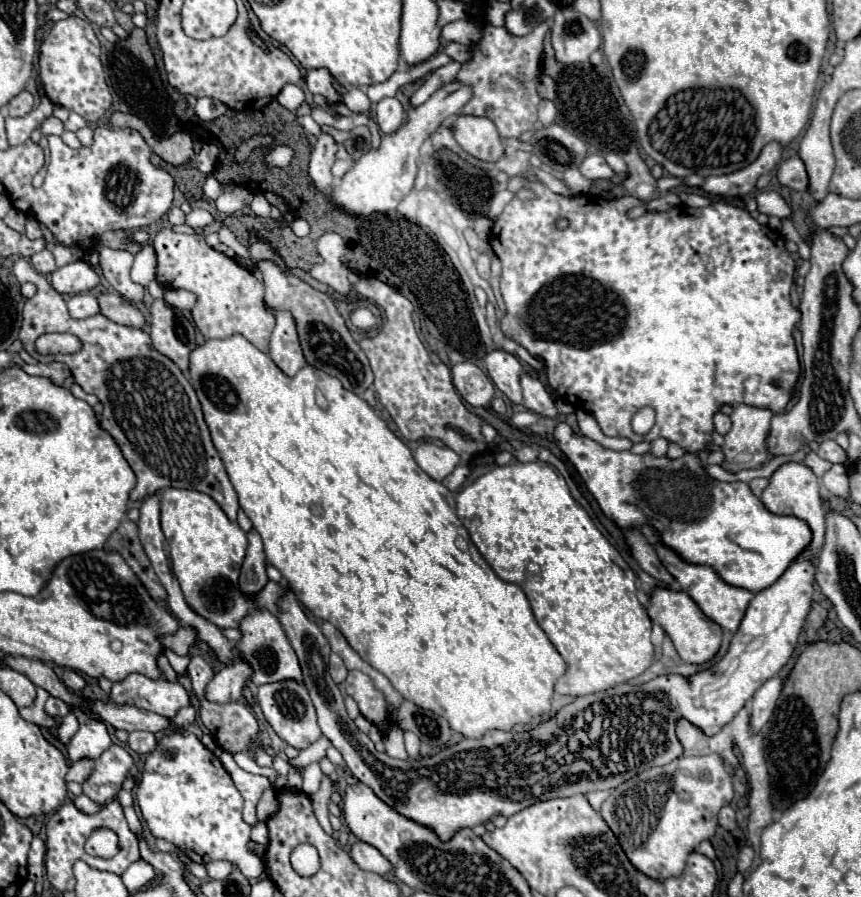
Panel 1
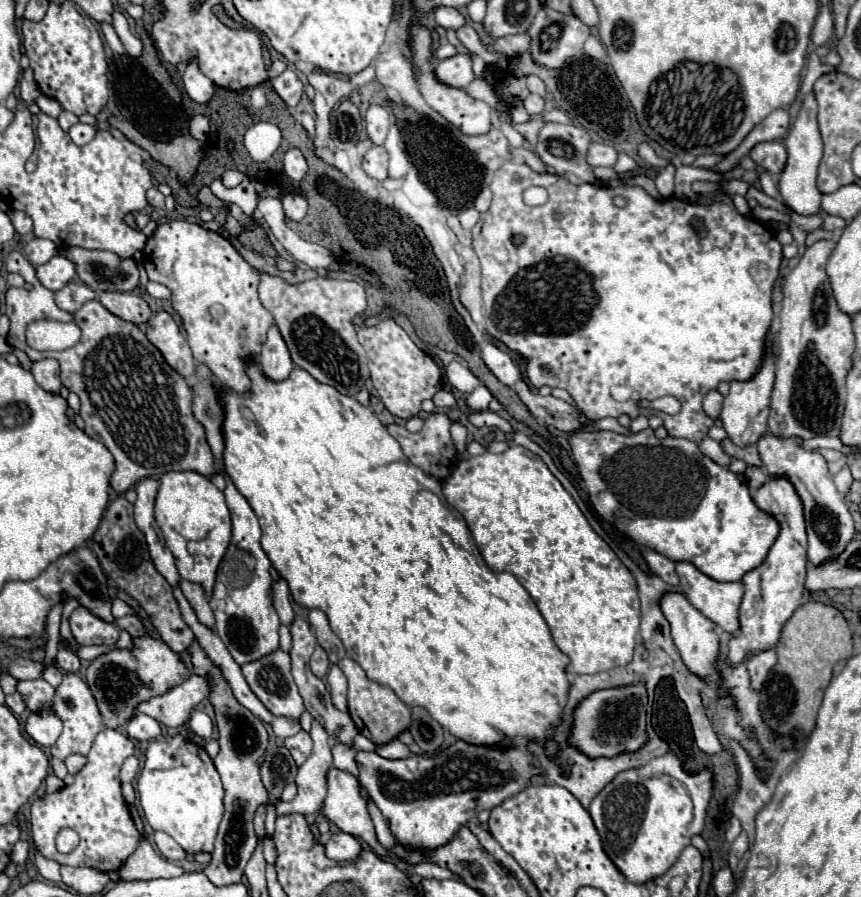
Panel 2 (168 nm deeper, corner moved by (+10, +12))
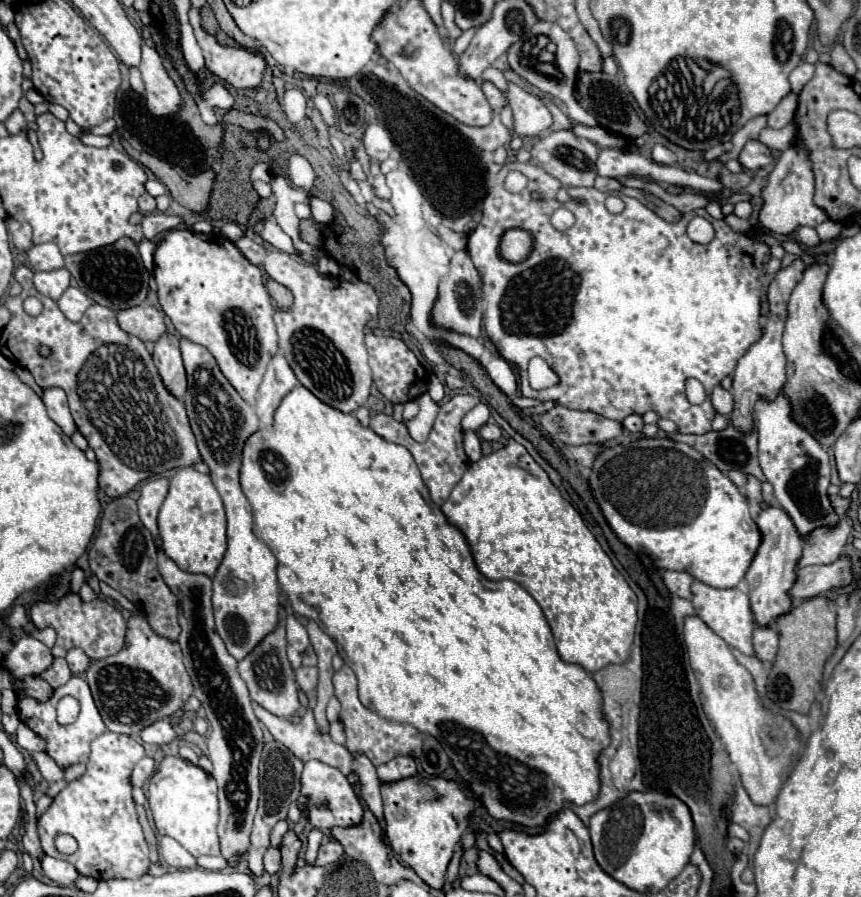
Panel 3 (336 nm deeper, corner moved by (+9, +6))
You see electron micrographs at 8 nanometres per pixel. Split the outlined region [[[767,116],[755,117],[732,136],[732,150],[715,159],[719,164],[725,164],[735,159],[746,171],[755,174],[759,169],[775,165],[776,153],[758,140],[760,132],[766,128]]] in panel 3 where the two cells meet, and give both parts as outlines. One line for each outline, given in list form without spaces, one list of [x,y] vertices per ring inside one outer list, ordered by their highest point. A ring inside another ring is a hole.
[[[767,116],[755,117],[754,119],[747,121],[746,125],[744,125],[742,129],[737,131],[734,136],[732,136],[732,150],[728,151],[728,153],[724,153],[724,155],[720,155],[715,159],[715,162],[719,162],[719,164],[725,164],[731,159],[737,160],[738,156],[742,152],[742,148],[744,145],[746,145],[746,142],[750,140],[758,140],[760,132],[766,128],[766,125]]]
[[[750,140],[742,148],[742,152],[737,161],[742,164],[746,171],[755,174],[759,169],[775,165],[776,153],[770,150],[767,145],[761,143],[760,140]]]

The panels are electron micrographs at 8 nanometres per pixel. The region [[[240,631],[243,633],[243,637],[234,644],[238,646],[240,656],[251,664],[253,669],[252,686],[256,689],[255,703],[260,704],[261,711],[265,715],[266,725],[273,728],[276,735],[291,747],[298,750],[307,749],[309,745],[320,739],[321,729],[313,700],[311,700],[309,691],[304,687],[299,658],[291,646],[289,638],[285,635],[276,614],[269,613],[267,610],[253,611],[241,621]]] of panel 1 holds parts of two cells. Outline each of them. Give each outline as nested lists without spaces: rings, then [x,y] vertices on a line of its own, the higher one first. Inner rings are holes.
[[[267,610],[253,611],[241,621],[240,631],[243,633],[243,637],[234,644],[238,646],[240,656],[251,664],[253,669],[252,686],[255,689],[261,685],[287,680],[304,684],[299,658],[276,614],[269,613]]]
[[[293,680],[278,681],[261,685],[256,689],[255,703],[260,704],[265,715],[265,723],[275,731],[283,741],[298,750],[307,749],[321,736],[316,709],[304,684]]]

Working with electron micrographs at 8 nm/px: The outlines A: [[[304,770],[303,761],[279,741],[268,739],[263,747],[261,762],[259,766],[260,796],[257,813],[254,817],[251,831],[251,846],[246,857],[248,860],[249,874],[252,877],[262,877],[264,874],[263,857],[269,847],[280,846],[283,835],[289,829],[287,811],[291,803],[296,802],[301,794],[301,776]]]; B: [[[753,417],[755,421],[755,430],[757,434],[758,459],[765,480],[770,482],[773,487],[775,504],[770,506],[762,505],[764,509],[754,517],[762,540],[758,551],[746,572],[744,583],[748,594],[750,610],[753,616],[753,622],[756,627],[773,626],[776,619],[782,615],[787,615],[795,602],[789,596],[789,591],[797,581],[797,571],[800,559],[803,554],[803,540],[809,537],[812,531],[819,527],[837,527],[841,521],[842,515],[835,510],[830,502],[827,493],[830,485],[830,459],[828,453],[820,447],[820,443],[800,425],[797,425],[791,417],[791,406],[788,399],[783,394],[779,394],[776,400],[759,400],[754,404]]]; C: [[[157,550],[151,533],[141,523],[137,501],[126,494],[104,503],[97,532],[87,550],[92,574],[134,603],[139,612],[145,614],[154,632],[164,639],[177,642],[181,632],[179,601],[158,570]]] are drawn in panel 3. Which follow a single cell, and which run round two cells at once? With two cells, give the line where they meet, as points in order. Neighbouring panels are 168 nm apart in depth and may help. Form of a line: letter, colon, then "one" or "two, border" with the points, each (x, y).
A: two, border (286, 819), (282, 818), (271, 829), (269, 834), (269, 844), (271, 846)
B: two, border (775, 503), (789, 516), (795, 529), (804, 538)
C: one

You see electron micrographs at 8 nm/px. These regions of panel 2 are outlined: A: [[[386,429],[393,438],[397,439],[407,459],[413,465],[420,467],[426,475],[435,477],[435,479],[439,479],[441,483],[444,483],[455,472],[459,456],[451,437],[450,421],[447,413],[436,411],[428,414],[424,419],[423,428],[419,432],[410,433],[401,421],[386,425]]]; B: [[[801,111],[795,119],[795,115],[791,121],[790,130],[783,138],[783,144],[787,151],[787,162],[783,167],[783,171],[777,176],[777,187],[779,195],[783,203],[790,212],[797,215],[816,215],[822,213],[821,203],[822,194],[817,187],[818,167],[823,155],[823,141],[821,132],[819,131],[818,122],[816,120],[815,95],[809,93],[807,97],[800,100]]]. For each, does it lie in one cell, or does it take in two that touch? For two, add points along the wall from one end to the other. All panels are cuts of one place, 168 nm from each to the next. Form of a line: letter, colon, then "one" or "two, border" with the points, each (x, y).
A: one
B: one

